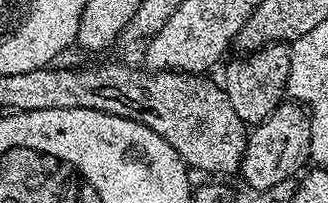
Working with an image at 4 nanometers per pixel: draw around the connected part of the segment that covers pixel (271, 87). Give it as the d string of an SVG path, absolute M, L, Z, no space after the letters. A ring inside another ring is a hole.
M276 43L226 62L227 70L223 73L221 84L225 95L229 95L229 104L233 111L237 111L237 119L241 119L244 125L260 125L274 109L284 104L289 79L290 51L290 44Z

